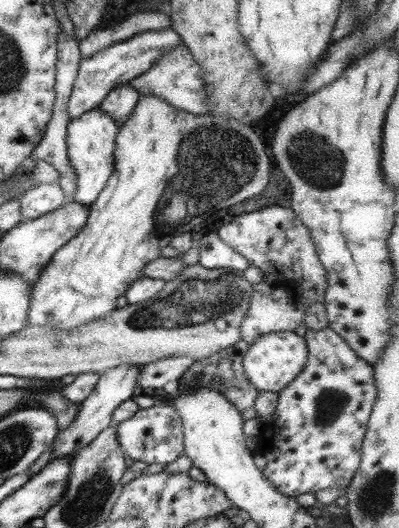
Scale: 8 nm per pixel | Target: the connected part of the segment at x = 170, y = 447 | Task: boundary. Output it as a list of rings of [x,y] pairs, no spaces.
[[[169,405],[138,409],[129,419],[115,425],[118,443],[128,462],[171,463],[183,454],[182,423],[179,414]]]

